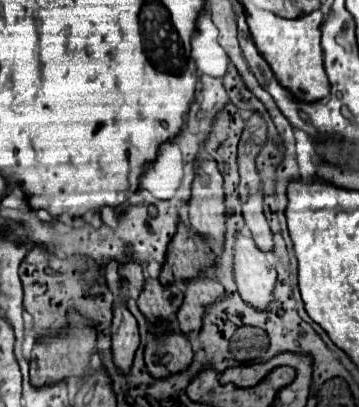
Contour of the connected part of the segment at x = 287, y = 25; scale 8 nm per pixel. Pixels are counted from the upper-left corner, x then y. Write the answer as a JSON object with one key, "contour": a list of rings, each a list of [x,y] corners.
{"contour":[[[250,6],[246,12],[246,22],[252,32],[252,40],[264,60],[270,64],[274,76],[286,90],[300,102],[318,102],[330,94],[328,78],[322,64],[322,48],[320,48],[320,26],[324,20],[322,12],[312,12],[294,20],[280,18],[268,10],[260,10]]]}

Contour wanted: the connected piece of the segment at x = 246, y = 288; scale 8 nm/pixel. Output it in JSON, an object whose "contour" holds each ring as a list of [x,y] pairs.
{"contour":[[[236,234],[234,250],[234,276],[242,300],[254,310],[266,310],[274,300],[276,270],[266,254],[256,248],[254,240],[246,234]]]}

